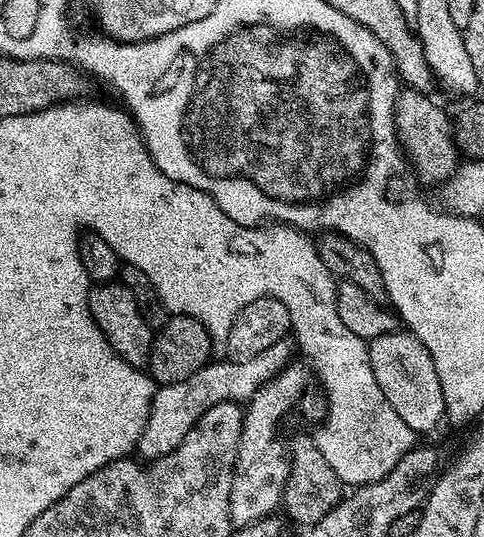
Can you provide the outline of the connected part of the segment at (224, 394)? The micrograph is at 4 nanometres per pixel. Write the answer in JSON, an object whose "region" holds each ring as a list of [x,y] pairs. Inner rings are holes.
{"region":[[[286,338],[275,342],[275,346],[267,346],[263,354],[255,354],[255,358],[250,360],[228,362],[229,364],[210,362],[183,382],[158,387],[153,393],[145,429],[137,440],[136,455],[146,456],[141,458],[152,462],[175,451],[179,442],[183,442],[195,422],[199,422],[199,418],[207,410],[211,410],[211,406],[225,402],[248,402],[268,380],[275,379],[291,363],[294,359],[293,352],[295,353],[294,341]]]}

